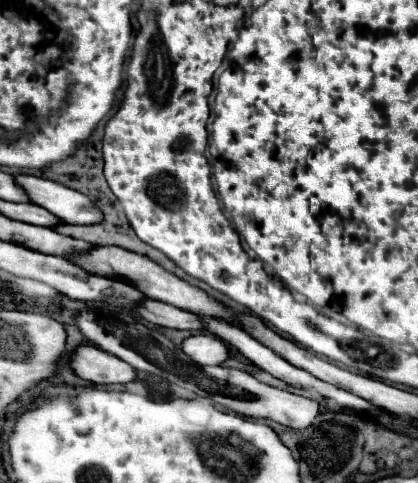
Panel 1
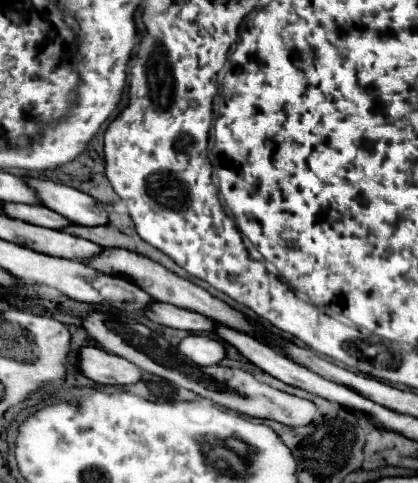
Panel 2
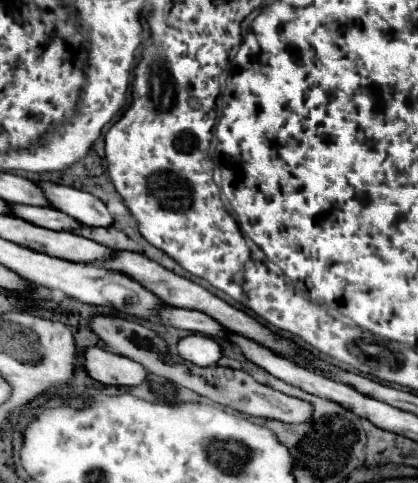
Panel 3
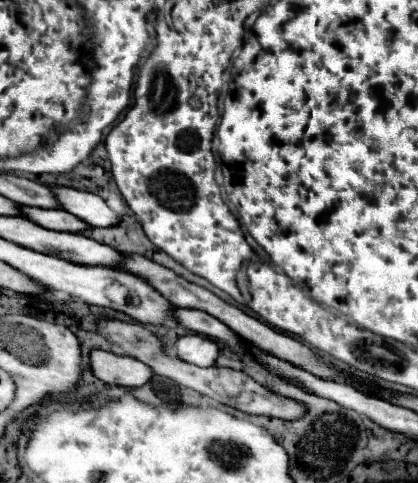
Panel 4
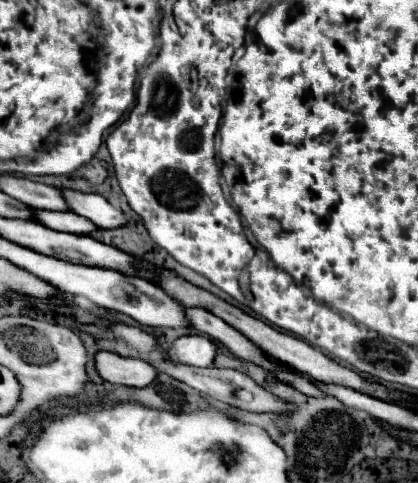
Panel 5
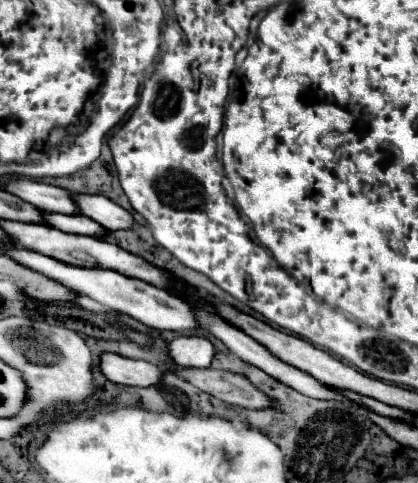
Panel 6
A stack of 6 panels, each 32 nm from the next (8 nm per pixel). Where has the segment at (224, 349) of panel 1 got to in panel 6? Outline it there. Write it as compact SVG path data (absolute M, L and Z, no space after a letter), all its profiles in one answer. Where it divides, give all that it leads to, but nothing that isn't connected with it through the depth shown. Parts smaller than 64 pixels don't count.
M180 336L170 342L168 354L178 366L208 368L214 358L214 346L206 336Z

